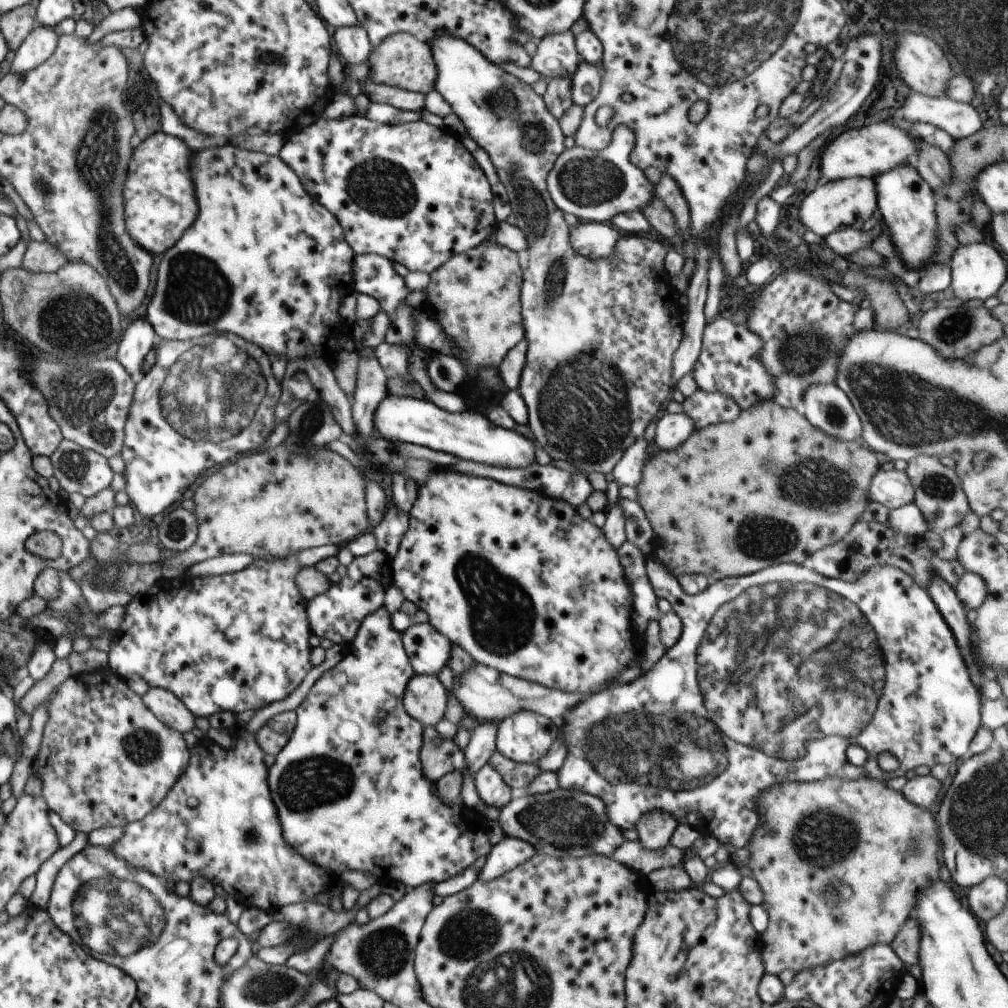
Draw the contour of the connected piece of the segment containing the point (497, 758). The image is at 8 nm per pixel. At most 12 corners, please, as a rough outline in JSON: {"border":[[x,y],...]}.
{"border":[[493,750],[487,763],[516,794],[541,773],[537,764],[514,762]]}

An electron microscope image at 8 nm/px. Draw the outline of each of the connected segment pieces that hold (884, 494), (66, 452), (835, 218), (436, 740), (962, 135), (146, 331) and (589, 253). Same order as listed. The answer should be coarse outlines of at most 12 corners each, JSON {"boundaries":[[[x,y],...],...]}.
{"boundaries":[[[879,468],[869,500],[892,509],[913,503],[905,471]],[[68,439],[49,459],[68,495],[94,497],[114,480],[103,454]],[[873,177],[818,183],[800,222],[824,240],[860,230],[877,208]],[[434,727],[423,730],[421,769],[436,784],[452,771],[465,772],[457,744]],[[914,91],[900,113],[961,141],[983,128],[972,105]],[[146,318],[130,320],[111,353],[138,380],[158,336]],[[613,224],[569,226],[580,256],[608,258],[622,238]]]}

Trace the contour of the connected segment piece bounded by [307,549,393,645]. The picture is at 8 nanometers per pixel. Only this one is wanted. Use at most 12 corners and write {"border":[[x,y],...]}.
{"border":[[384,551],[354,557],[307,601],[311,632],[351,643],[392,584]]}

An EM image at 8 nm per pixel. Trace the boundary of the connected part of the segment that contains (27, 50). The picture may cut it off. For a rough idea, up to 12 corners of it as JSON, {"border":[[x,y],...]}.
{"border":[[37,24],[17,48],[11,71],[34,70],[56,50],[54,28]]}

